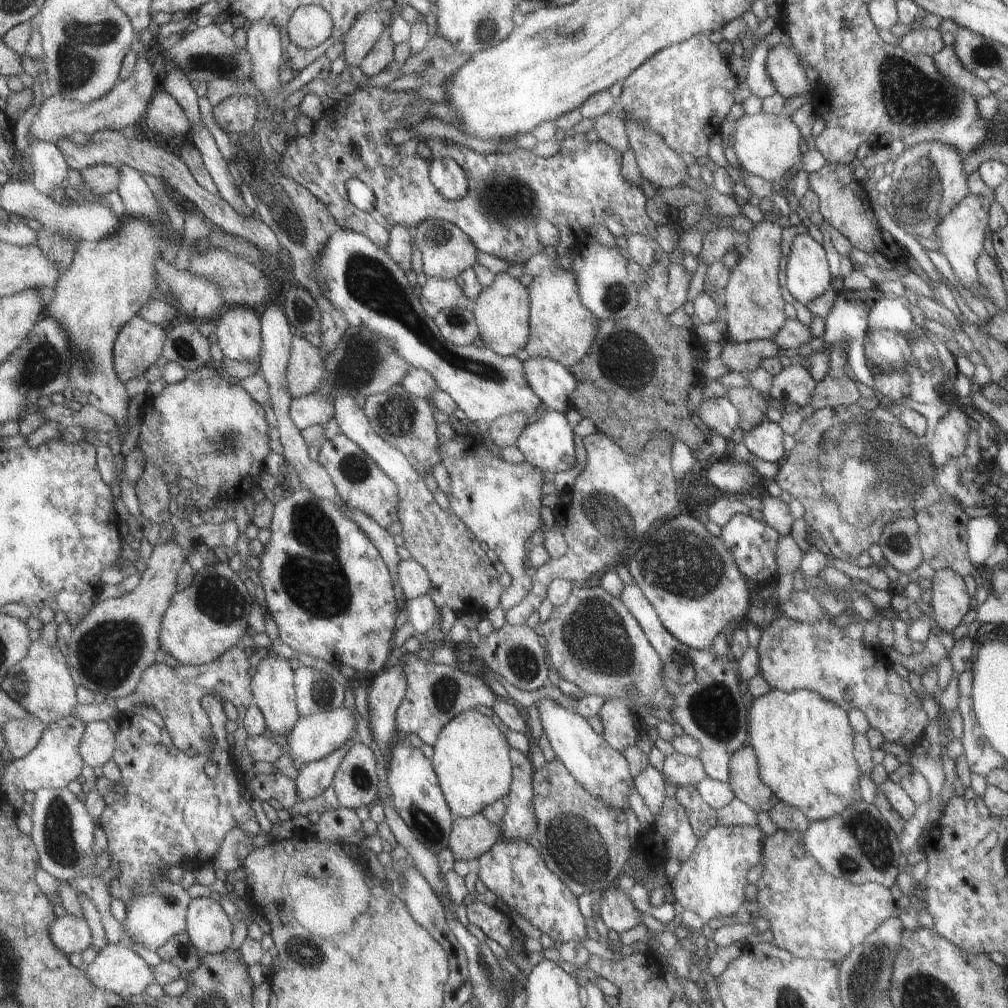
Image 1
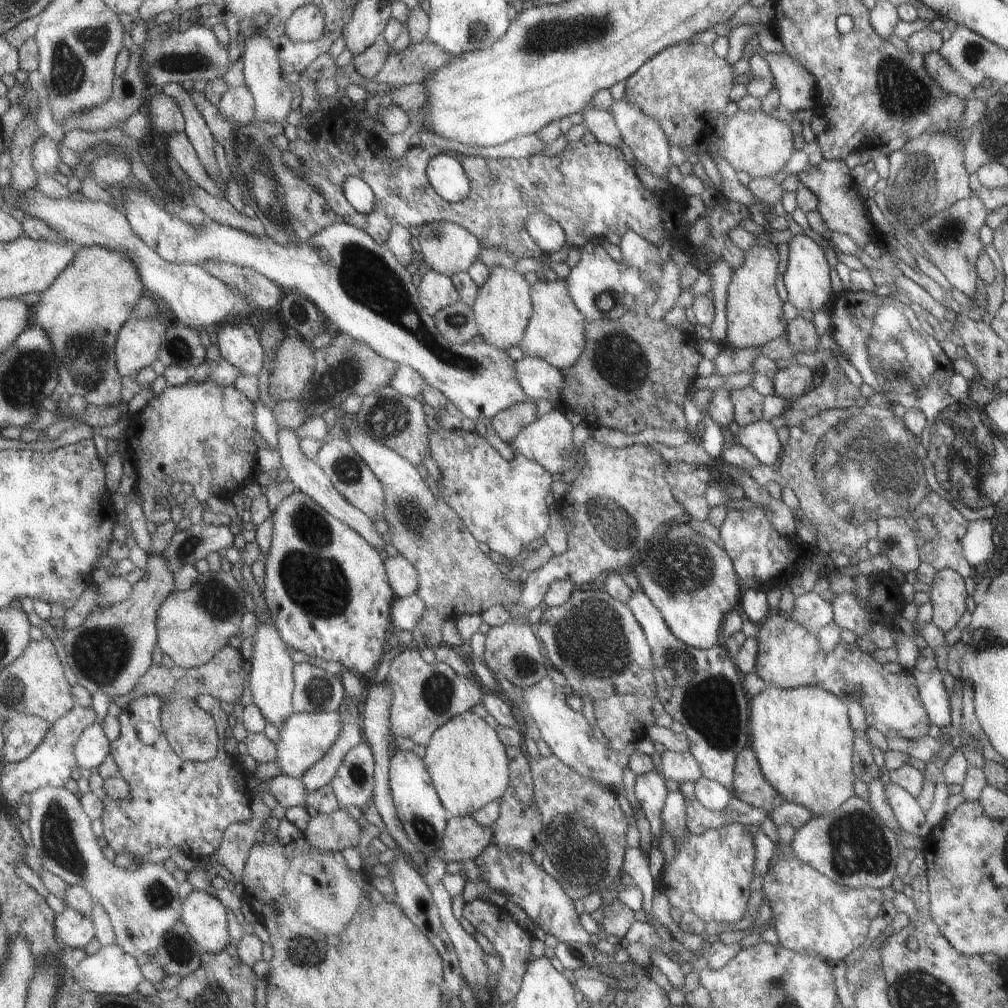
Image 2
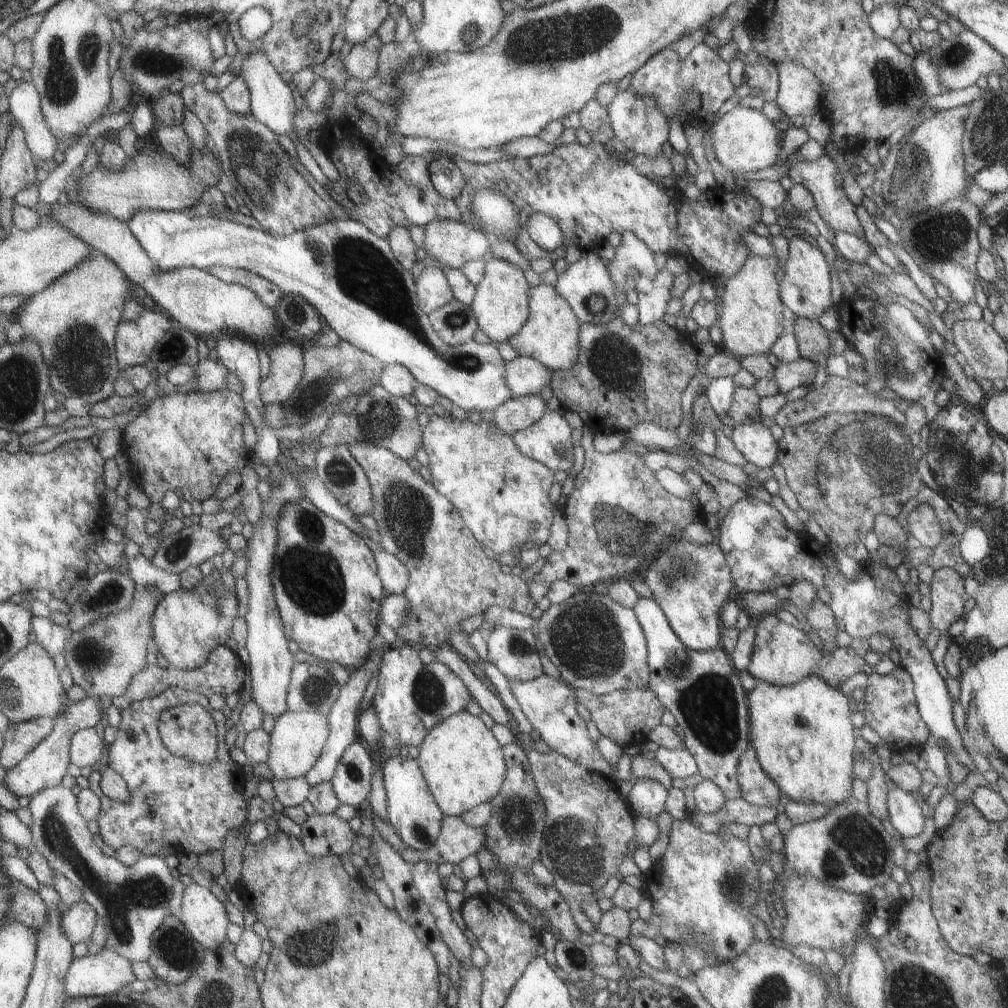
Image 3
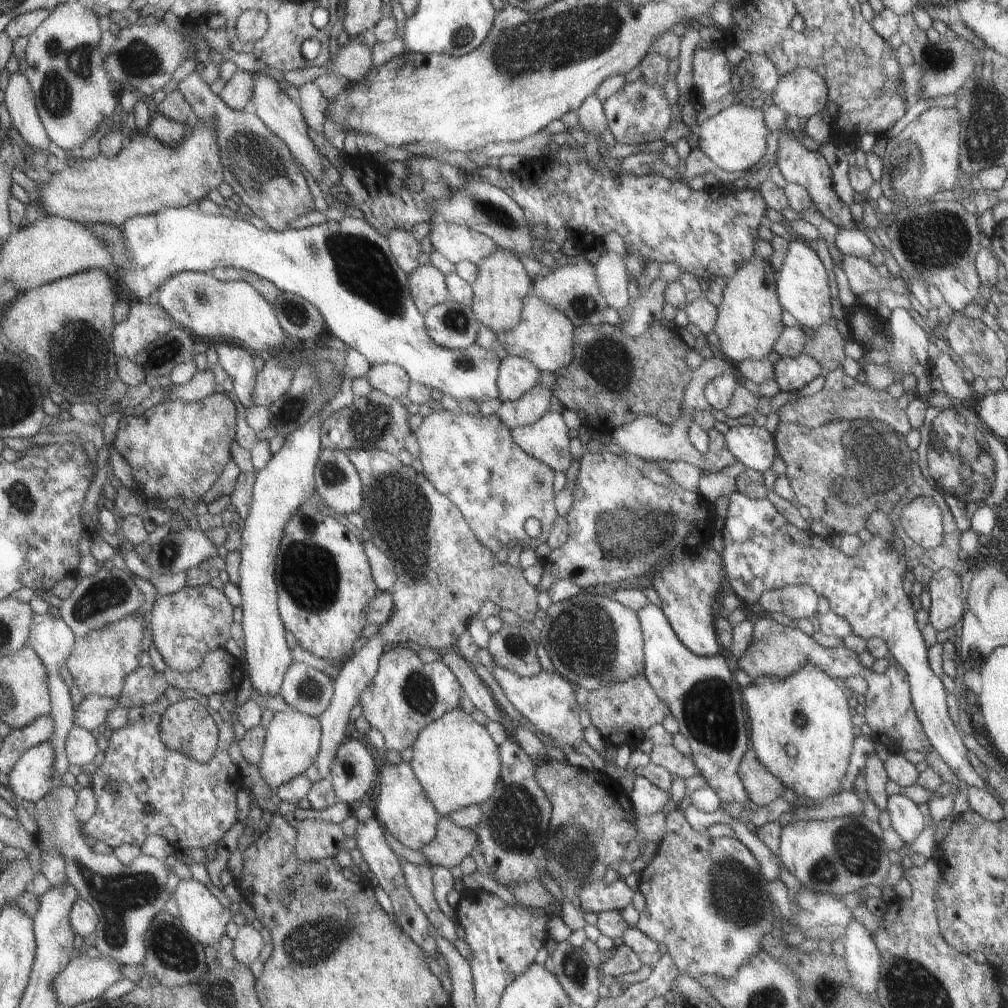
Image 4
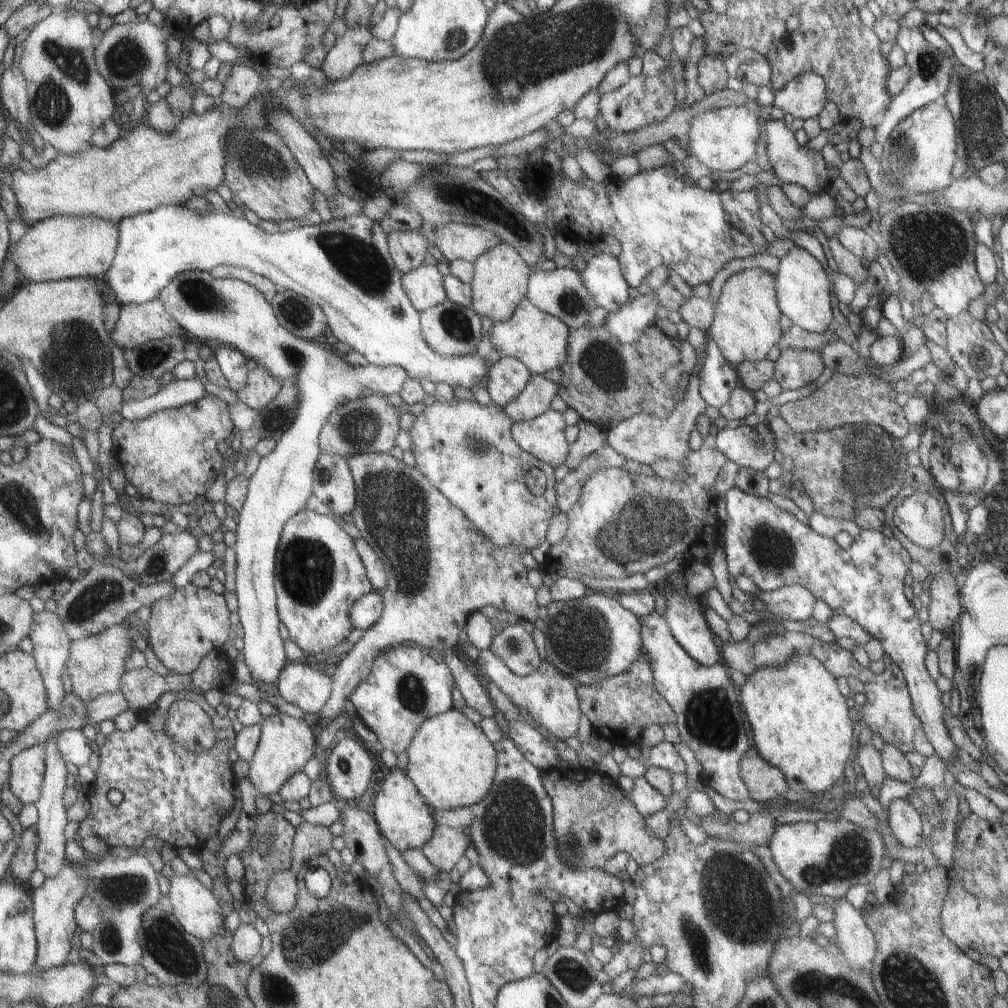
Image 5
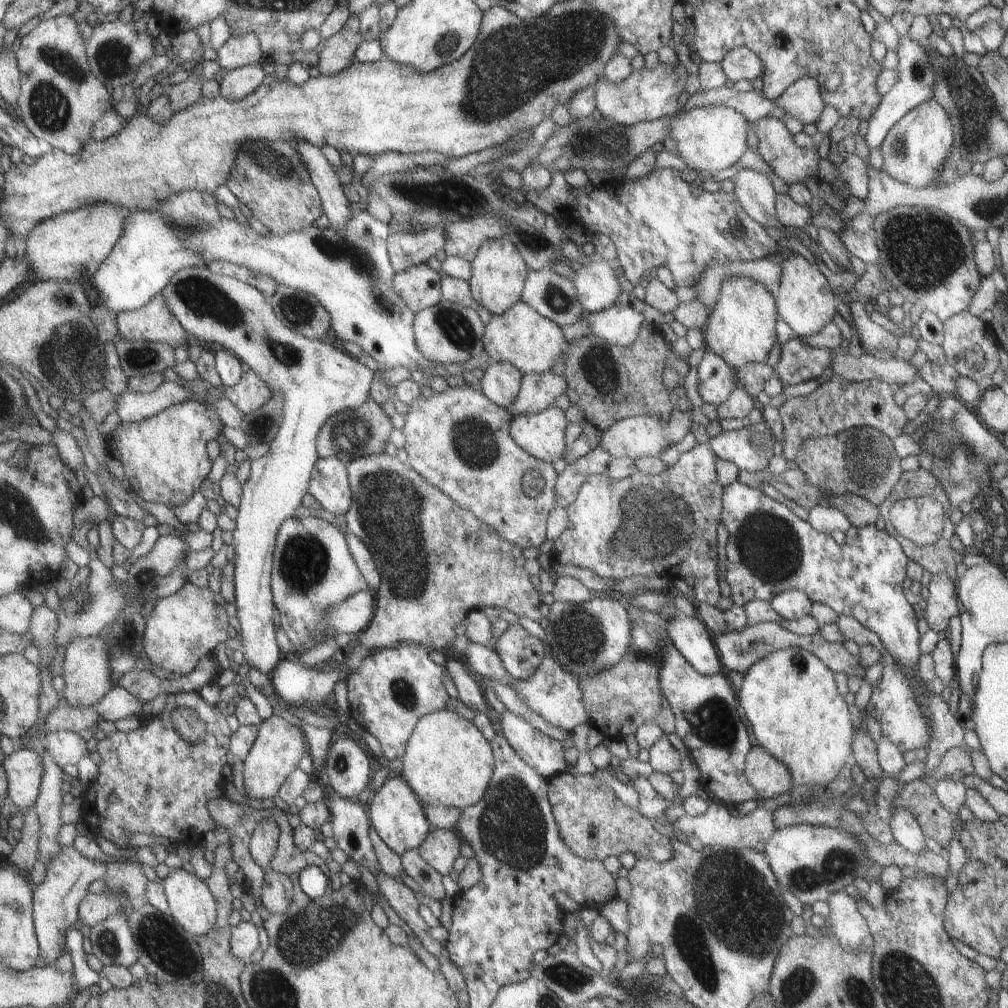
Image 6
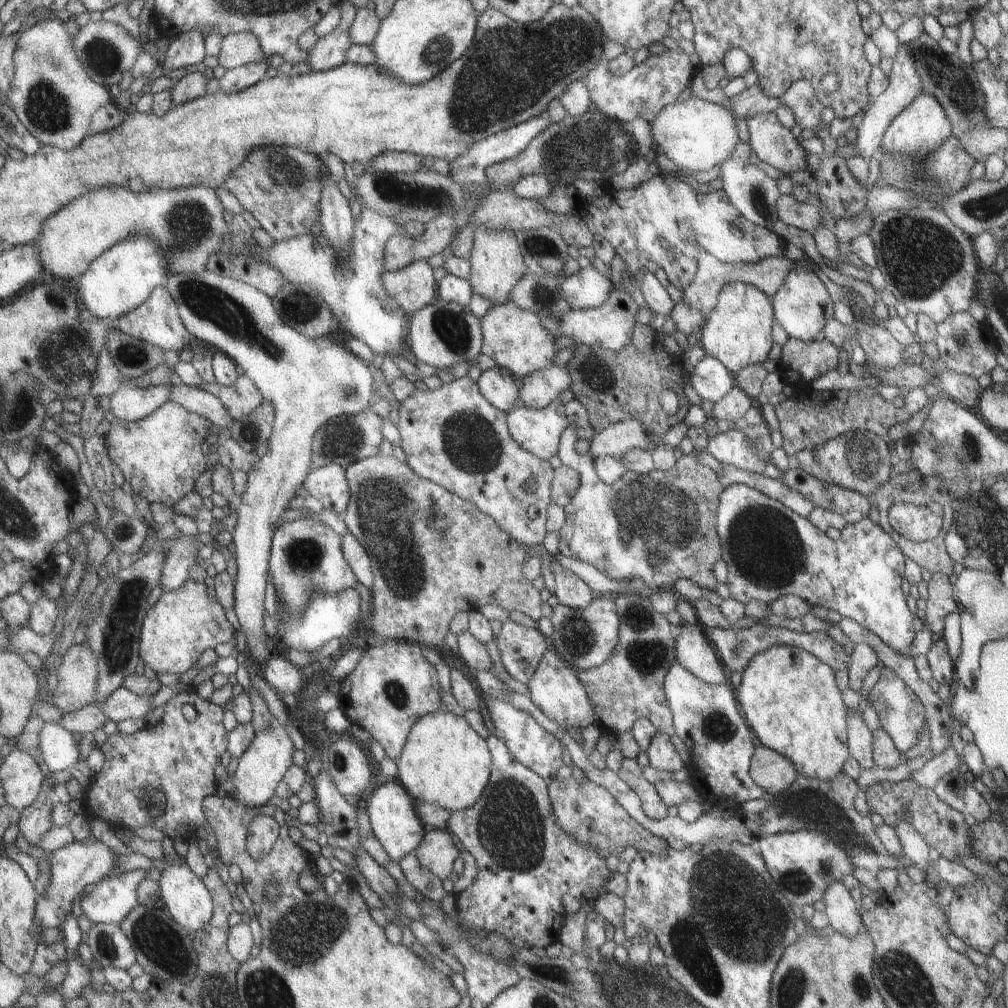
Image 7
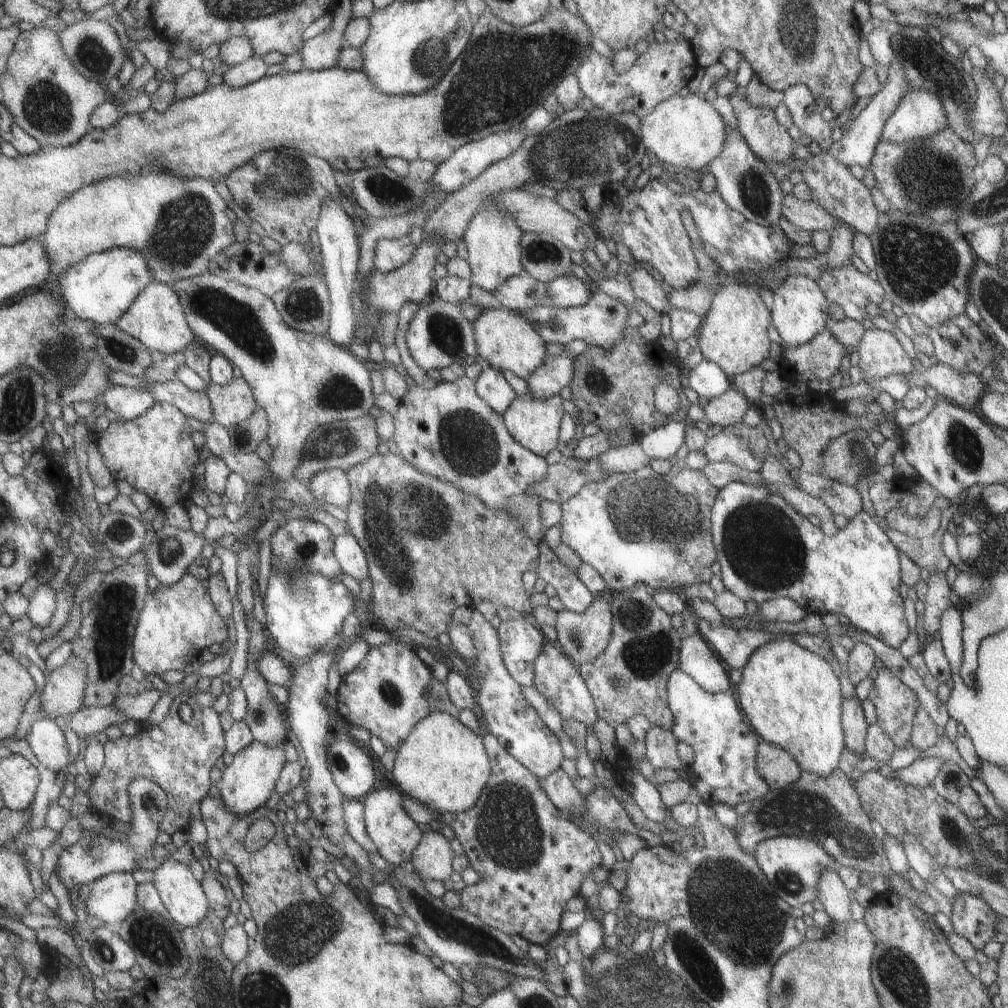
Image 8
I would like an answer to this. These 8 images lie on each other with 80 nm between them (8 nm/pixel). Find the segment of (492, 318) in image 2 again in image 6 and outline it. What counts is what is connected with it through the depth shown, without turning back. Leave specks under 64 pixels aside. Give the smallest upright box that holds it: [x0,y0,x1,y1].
[469,235,529,315]

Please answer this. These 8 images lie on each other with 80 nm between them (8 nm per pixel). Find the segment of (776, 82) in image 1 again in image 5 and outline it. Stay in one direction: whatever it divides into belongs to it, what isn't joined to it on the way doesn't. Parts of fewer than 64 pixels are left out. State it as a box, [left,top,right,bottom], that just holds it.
[772,72,826,120]

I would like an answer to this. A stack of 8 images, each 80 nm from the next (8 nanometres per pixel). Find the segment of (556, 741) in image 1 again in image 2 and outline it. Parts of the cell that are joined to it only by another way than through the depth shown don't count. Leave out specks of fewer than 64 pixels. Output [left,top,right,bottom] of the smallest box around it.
[516,677,628,796]

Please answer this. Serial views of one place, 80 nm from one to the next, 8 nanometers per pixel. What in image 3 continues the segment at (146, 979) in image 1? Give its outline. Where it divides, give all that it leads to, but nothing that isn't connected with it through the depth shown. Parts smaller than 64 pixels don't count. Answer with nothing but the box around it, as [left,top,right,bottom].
[64,947,139,999]

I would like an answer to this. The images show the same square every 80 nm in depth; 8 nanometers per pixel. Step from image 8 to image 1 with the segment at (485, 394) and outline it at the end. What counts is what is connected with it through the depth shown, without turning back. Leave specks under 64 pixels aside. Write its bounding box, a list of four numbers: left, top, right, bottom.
[522,357,577,411]

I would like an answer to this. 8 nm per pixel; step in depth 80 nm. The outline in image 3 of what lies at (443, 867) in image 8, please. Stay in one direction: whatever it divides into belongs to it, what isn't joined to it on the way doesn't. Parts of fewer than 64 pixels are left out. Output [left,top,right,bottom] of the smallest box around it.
[401,815,486,865]

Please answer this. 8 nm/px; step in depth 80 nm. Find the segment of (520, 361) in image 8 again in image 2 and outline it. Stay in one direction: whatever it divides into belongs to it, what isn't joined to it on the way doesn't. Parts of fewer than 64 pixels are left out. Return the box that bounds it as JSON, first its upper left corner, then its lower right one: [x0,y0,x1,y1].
[518,275,587,370]

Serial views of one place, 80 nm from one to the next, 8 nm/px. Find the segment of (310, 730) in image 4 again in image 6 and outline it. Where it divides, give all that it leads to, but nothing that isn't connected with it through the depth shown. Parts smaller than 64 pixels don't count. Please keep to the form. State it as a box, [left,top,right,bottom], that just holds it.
[243,715,309,799]

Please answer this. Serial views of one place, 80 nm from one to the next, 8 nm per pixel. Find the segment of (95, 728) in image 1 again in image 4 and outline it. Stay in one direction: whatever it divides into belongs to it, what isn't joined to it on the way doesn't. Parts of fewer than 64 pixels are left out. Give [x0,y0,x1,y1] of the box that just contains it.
[65,725,102,767]

